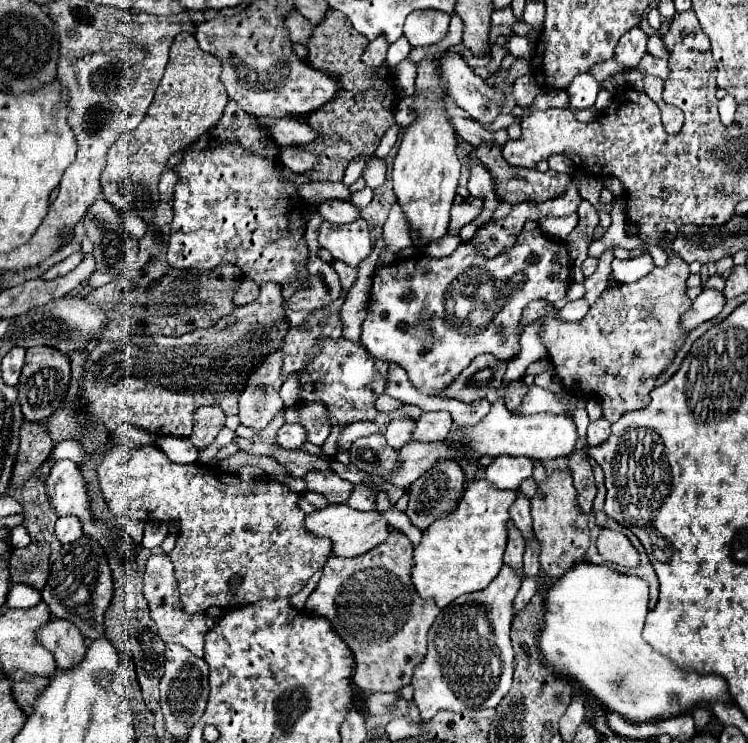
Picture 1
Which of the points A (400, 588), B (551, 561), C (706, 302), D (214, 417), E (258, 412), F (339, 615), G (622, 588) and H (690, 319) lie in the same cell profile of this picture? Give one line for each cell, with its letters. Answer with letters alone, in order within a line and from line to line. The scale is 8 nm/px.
A F
B
C H
D
E
G

